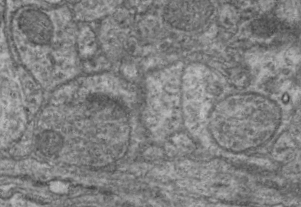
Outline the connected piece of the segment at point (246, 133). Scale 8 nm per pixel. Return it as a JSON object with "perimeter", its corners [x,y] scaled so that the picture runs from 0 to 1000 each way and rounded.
{"perimeter":[[[777,454],[724,493],[701,536],[694,623],[718,686],[771,734],[817,734],[890,681],[930,594],[927,512],[857,454]]]}

